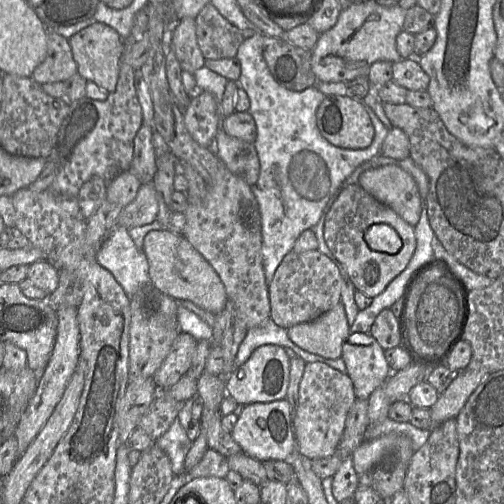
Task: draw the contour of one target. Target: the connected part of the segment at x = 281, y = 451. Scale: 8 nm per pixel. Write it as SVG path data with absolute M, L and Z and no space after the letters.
M282 399L244 406L231 432L231 436L241 448L241 452L261 463L270 460L290 461L295 453L295 439L289 402Z

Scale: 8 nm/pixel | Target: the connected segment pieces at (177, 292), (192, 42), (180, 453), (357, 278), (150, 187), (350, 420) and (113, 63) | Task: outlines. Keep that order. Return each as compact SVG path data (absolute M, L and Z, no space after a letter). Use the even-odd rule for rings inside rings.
M169 229L150 231L144 238L144 253L149 264L149 283L155 289L176 301L190 301L215 316L223 312L228 298L221 279L184 235Z
M184 18L172 26L171 46L183 71L194 74L205 66L196 36L196 19Z
M177 418L169 429L155 441L155 444L169 457L174 475L185 473L184 460L192 441L187 437L186 431Z
M359 184L344 188L332 203L324 223L324 239L332 254L346 269L355 289L370 298L380 294L407 267L417 246L414 226L375 199ZM378 223L387 224L397 231L402 240L398 253L388 254L369 247L365 233L370 226Z
M153 182L142 184L136 198L118 216L117 226L127 229L150 224L157 220L158 203Z
M356 398L348 412L336 453L343 459L351 457L357 446L364 441L364 434L368 426L368 400Z
M96 22L79 31L69 39L78 73L88 82L94 82L109 93L116 90L124 40L119 33L107 24Z

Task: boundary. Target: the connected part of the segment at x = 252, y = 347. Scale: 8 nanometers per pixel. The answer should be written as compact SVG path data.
M271 319L266 320L260 326L247 330L238 348L234 368L238 368L244 364L256 349L264 345L276 345L287 351L293 351L306 363L321 362L342 373L346 373L347 370L345 362L341 357L336 359L324 358L307 352L295 345L289 339L287 330L276 325Z

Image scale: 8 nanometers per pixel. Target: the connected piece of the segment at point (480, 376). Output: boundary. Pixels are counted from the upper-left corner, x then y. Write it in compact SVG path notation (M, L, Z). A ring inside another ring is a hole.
M481 371L459 372L430 408L431 425L428 431L431 432L443 422L456 418L470 395L487 375L489 374Z

